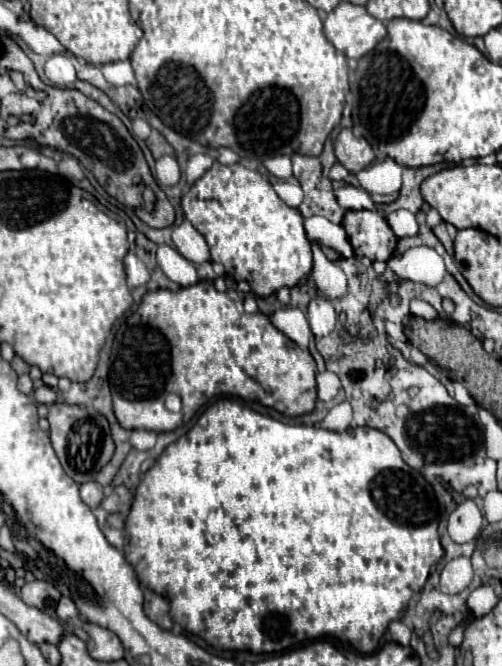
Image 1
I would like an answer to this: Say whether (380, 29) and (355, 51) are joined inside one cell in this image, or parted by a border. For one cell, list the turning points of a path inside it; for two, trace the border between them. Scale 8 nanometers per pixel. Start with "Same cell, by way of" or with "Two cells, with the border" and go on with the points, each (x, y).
Same cell, by way of (369, 41)

